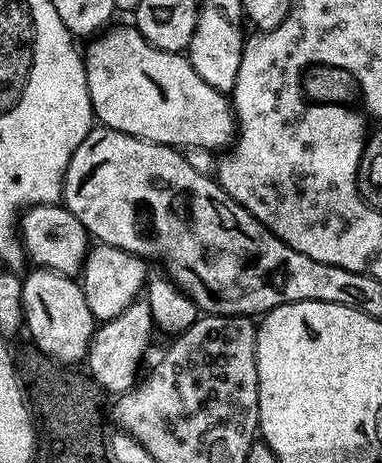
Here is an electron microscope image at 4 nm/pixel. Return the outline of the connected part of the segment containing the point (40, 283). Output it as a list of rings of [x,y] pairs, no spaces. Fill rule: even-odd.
[[[42,268],[32,269],[31,275],[23,278],[23,321],[26,333],[31,333],[30,341],[41,353],[54,358],[60,364],[79,364],[86,359],[87,349],[97,325],[97,319],[89,312],[85,304],[85,292],[74,277],[58,274]]]

